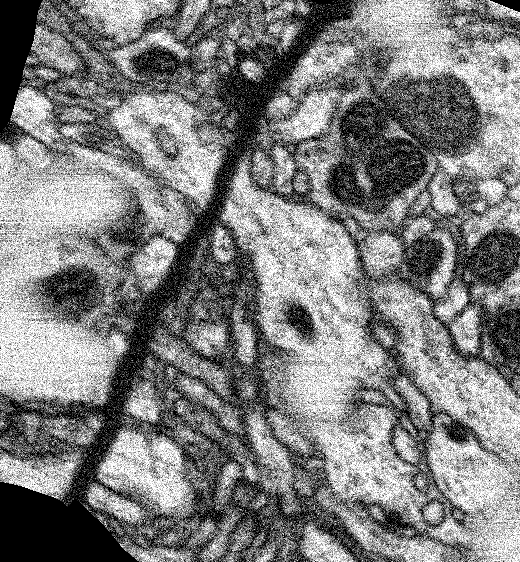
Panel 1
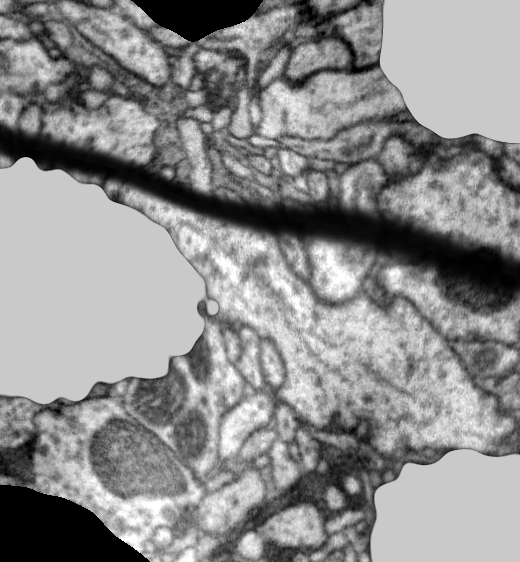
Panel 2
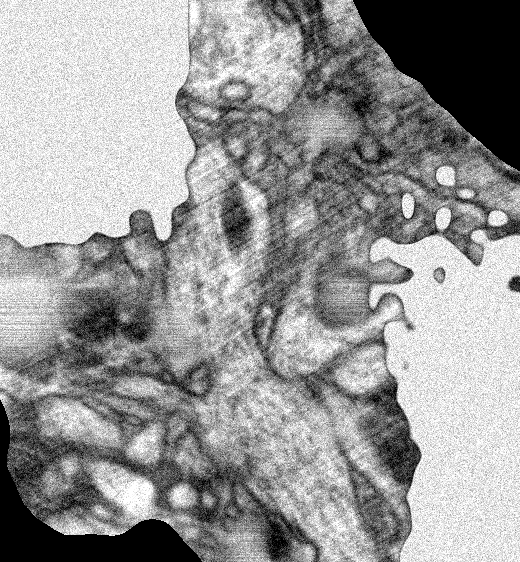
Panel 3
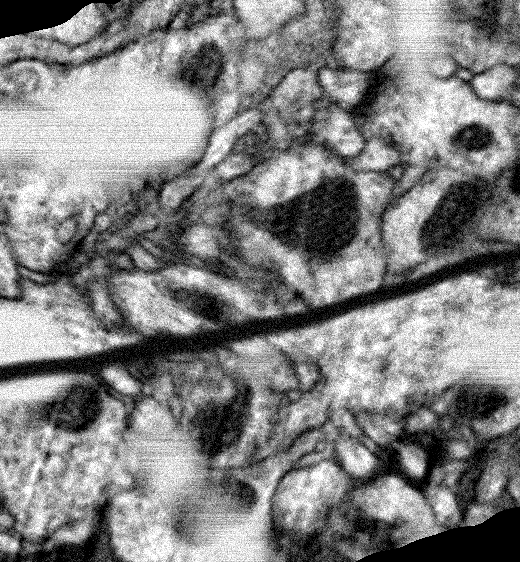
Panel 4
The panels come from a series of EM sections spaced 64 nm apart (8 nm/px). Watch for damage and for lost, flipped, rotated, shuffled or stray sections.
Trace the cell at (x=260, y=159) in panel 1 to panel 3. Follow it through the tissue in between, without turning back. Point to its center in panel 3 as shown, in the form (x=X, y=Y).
(x=197, y=384)

